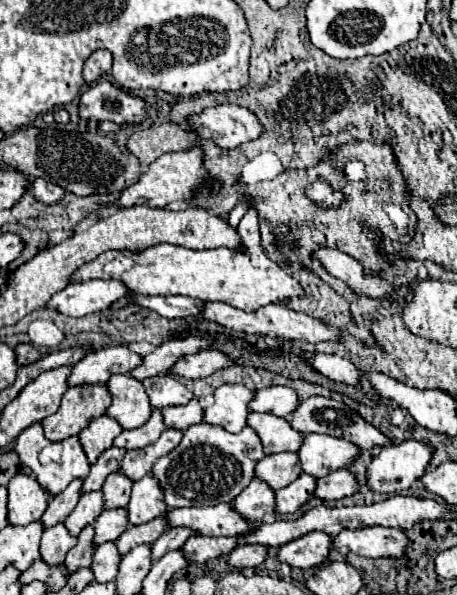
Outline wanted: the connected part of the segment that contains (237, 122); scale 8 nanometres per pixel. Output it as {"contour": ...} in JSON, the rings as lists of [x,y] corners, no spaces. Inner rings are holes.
{"contour":[[[221,103],[187,117],[189,131],[223,149],[235,149],[261,135],[259,119],[239,105]]]}

